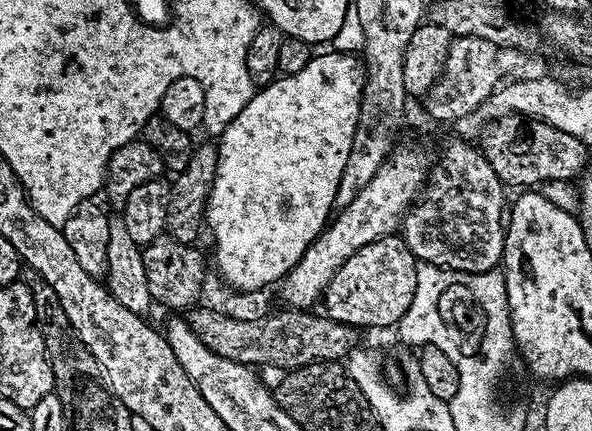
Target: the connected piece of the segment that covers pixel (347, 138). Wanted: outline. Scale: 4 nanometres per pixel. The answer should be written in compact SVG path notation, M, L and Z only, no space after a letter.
M334 49L328 50L328 55L316 54L301 69L301 73L277 77L268 87L256 90L255 96L233 117L233 121L218 136L219 160L217 161L217 177L213 181L211 196L207 202L206 226L215 230L215 263L223 274L223 279L231 287L239 291L259 291L270 283L282 280L301 261L302 255L327 226L335 207L337 185L341 185L341 173L345 173L345 161L349 161L349 149L353 145L353 133L359 121L359 102L361 100L361 84L365 79L365 67L359 63L354 54L344 53Z

